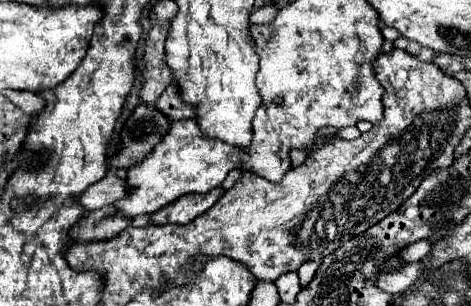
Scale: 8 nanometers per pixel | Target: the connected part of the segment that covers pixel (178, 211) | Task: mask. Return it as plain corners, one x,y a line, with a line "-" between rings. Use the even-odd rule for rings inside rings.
217,187
209,191
207,195
183,195
175,203
169,203
167,207
159,209
155,215
151,215
153,225
185,225
197,219
201,213
205,213
211,205
217,203
217,199
223,195
223,191

